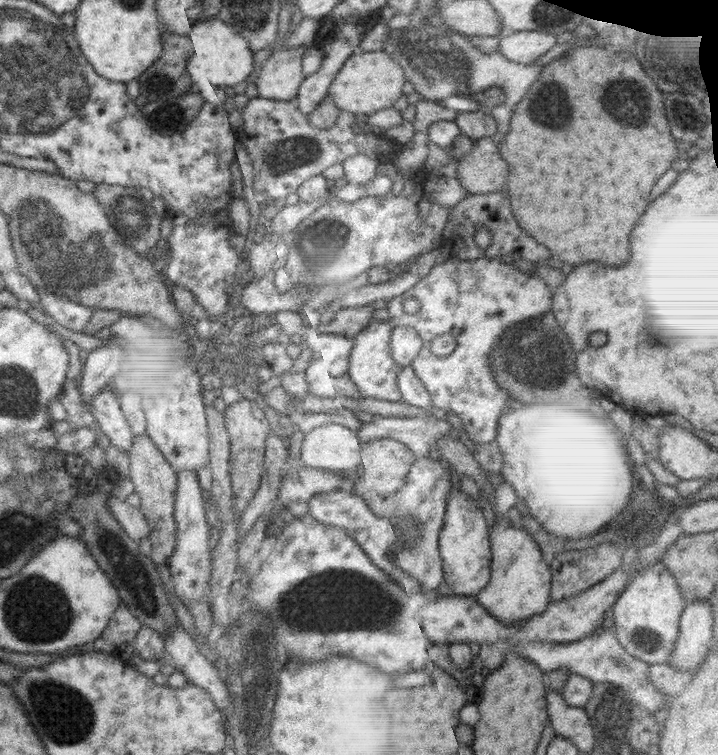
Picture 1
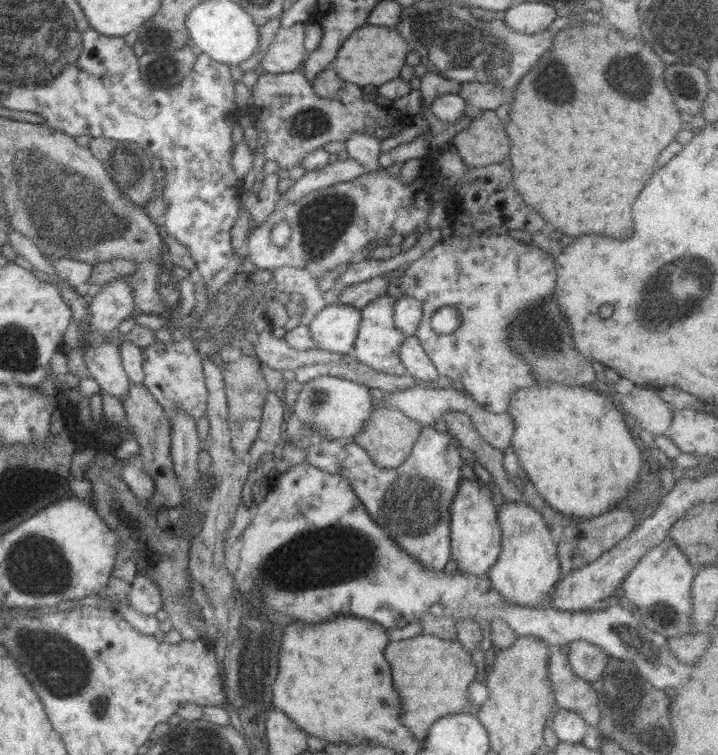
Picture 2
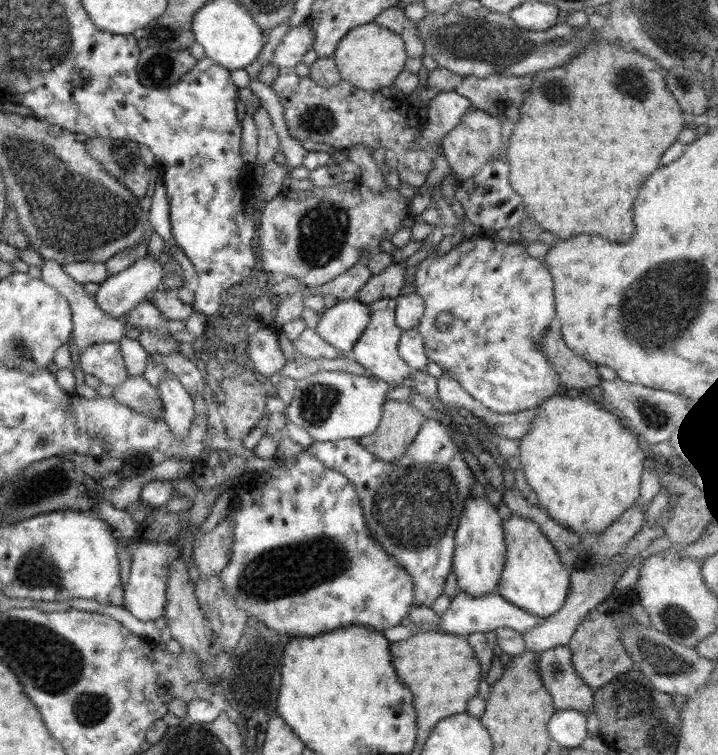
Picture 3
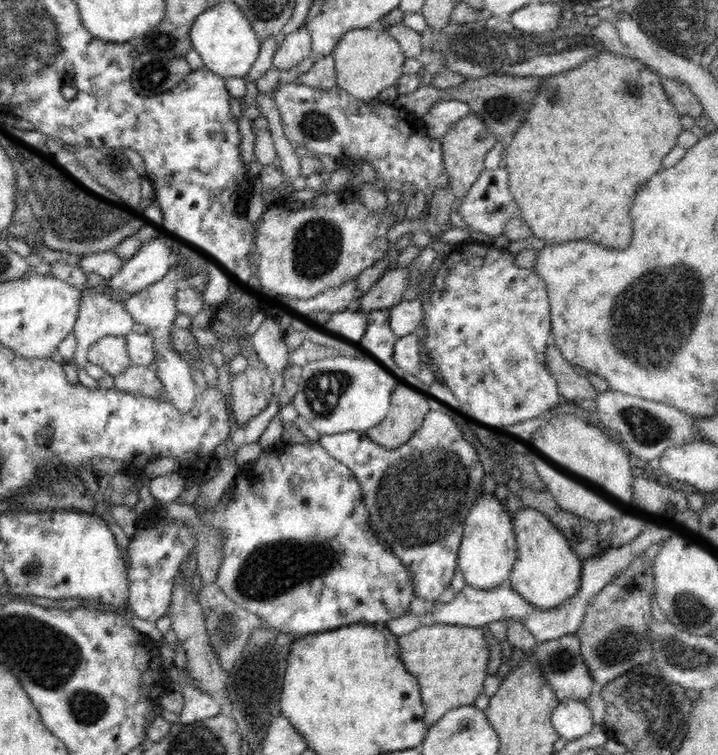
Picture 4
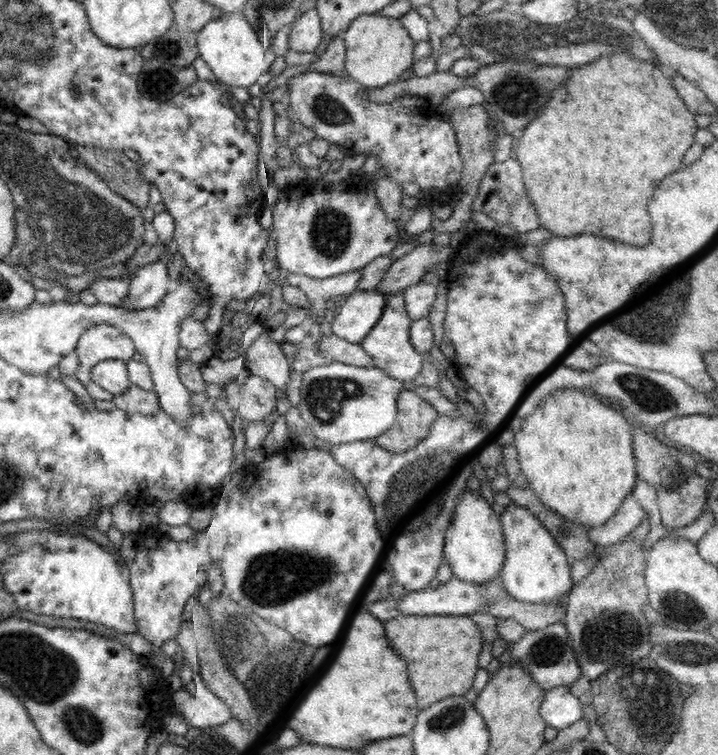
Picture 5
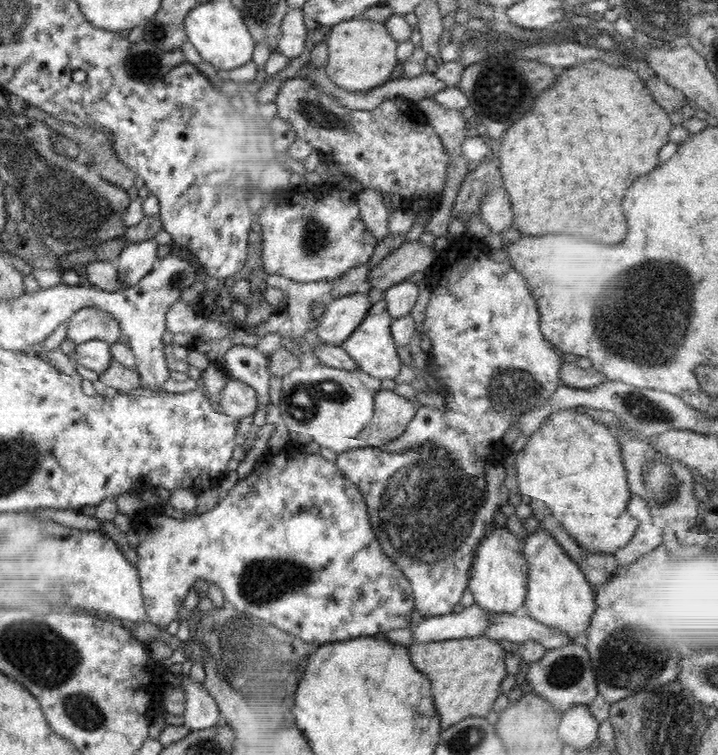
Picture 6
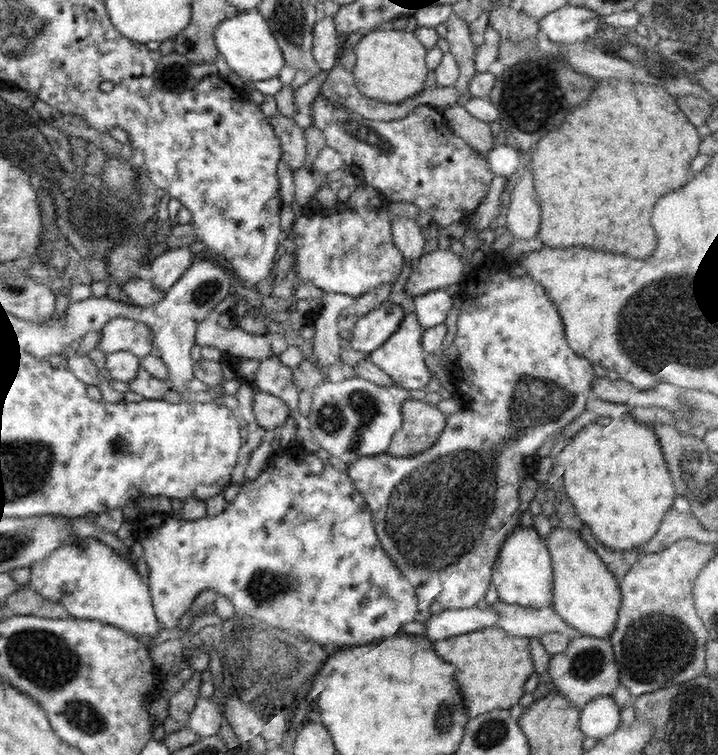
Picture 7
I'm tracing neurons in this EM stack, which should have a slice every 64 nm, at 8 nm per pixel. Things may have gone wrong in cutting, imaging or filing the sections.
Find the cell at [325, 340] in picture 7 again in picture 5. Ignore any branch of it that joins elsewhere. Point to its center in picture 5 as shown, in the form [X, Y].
[320, 293]

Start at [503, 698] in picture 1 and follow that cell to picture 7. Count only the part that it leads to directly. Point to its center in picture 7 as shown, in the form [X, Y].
[552, 724]

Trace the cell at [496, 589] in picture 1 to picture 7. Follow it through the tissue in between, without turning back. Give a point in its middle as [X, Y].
[586, 596]

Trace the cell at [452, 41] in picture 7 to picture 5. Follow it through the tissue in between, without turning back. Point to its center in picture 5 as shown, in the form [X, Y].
[445, 6]

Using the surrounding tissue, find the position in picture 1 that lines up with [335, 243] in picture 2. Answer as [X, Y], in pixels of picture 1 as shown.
[331, 269]

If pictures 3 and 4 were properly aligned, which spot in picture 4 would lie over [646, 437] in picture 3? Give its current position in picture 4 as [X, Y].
[637, 453]

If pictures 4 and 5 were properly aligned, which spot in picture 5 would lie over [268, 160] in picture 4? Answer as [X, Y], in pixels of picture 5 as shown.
[279, 144]

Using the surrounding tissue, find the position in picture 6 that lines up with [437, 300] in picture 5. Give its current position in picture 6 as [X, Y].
[417, 302]

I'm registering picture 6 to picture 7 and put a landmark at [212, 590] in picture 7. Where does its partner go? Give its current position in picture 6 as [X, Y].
[205, 584]

